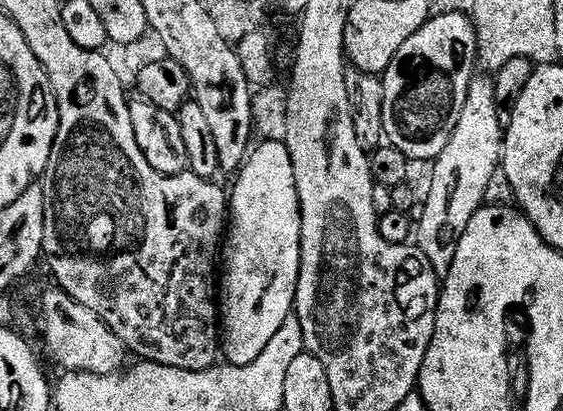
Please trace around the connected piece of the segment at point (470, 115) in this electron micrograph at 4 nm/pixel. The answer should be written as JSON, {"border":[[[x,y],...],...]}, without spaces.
{"border":[[[476,76],[470,82],[468,100],[458,117],[458,127],[448,140],[444,152],[433,163],[434,175],[430,178],[430,191],[422,206],[422,219],[416,222],[416,242],[427,254],[431,266],[439,275],[450,271],[458,238],[464,232],[468,220],[482,209],[487,201],[490,181],[499,173],[502,160],[504,122],[498,119],[500,101],[494,95],[493,81]]]}

